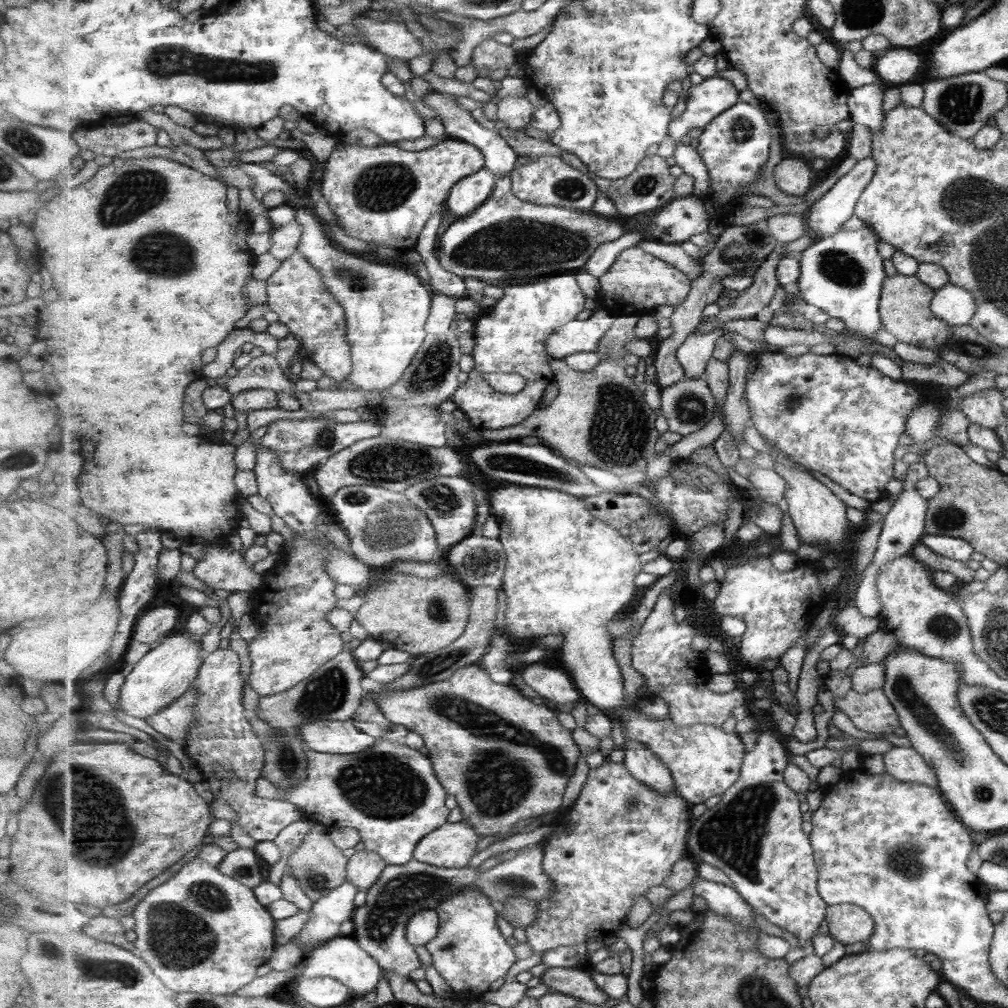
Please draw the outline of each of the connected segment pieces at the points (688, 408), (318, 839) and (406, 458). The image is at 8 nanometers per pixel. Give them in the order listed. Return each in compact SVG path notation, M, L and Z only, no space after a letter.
M703 377L685 378L675 386L663 388L660 394L662 410L668 418L670 431L676 432L681 438L705 428L715 418L718 404L708 382Z
M310 821L310 831L307 833L303 844L299 846L288 859L287 873L293 873L300 881L303 890L314 899L314 902L326 897L332 890L339 888L348 880L348 862L350 858L343 855L343 849L339 849L328 835L323 833L325 826Z
M378 434L334 454L317 468L315 478L321 499L327 501L345 486L379 486L403 493L425 480L439 476L459 477L465 472L469 472L469 464L461 462L455 447L445 445L435 448Z

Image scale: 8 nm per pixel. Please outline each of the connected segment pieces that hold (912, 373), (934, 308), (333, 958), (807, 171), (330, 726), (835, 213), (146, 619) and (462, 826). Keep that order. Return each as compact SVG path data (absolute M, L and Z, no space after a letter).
M937 360L930 365L901 361L901 378L903 381L933 382L933 384L945 386L959 386L969 377L947 361Z
M948 282L934 291L934 297L930 302L930 310L934 317L942 319L950 328L969 325L976 309L977 304L970 291Z
M339 936L329 939L324 945L317 947L307 959L307 967L299 978L336 978L347 985L354 995L353 998L365 996L379 984L379 978L384 975L384 968L356 940L350 936Z
M786 155L774 169L774 182L789 196L803 196L811 190L817 173L805 159Z
M355 720L307 723L296 732L310 750L324 754L359 754L373 747L379 739L355 728L353 721Z
M871 154L867 158L857 162L854 167L845 175L837 180L817 202L815 202L806 213L806 225L808 226L809 236L817 236L818 239L835 236L843 231L847 220L854 216L861 195L867 189L871 177L875 174L875 161Z
M161 606L139 618L134 640L142 643L159 644L171 636L179 622L179 610L171 606Z
M449 821L419 842L414 860L443 868L467 868L478 852L482 837L463 821Z

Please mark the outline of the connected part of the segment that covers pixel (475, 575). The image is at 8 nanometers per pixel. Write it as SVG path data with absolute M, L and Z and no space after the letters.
M474 534L446 549L448 565L469 587L492 586L500 590L504 585L507 555L498 538Z

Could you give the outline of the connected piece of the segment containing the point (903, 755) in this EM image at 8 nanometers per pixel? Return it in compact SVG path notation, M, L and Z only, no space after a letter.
M893 747L882 755L885 773L899 782L918 782L925 786L938 786L934 769L914 748Z

